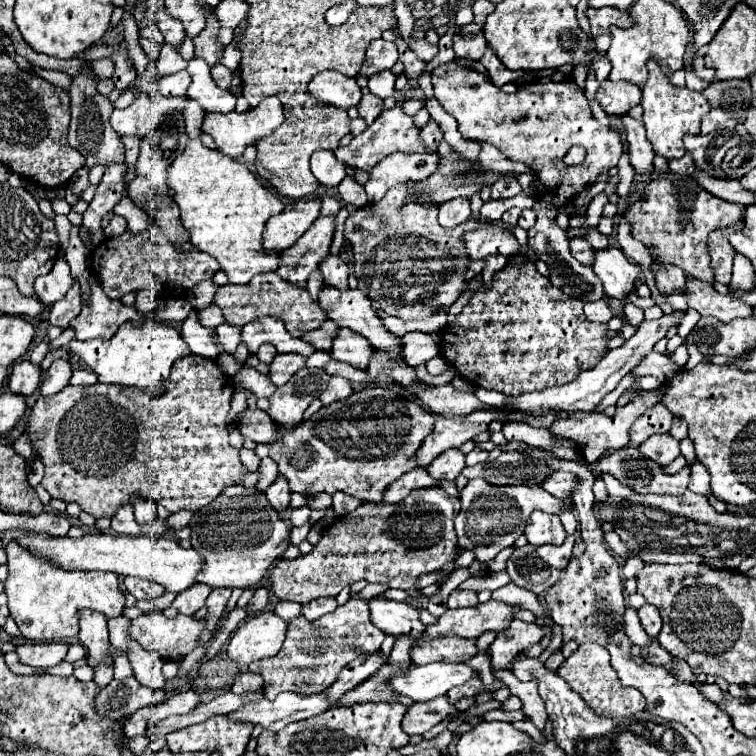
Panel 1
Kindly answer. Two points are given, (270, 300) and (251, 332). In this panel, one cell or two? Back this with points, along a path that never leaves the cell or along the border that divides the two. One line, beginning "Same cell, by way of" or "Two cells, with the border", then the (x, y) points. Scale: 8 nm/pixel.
Two cells, with the border (241, 328), (254, 319), (274, 316), (284, 322), (286, 331), (290, 335), (303, 338)

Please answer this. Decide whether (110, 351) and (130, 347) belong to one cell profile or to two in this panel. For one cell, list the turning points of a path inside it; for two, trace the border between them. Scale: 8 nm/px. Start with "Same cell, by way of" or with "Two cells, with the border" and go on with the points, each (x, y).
Same cell, by way of (120, 352)

